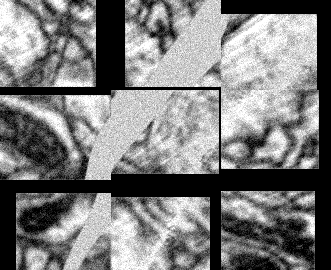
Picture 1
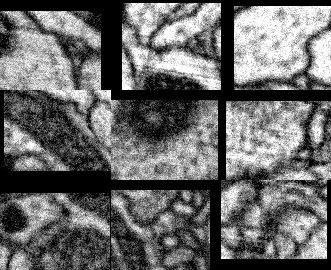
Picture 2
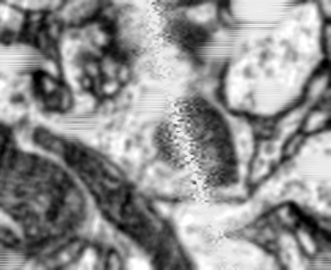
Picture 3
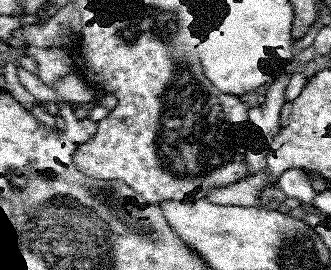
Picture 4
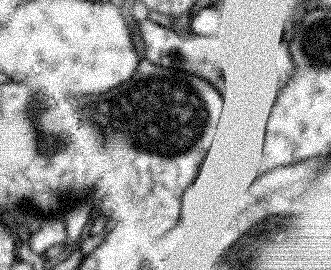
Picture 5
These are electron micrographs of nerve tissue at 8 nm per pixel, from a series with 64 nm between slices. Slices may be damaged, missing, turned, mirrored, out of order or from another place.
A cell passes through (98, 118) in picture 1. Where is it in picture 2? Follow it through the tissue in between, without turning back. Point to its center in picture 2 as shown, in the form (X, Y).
(96, 88)

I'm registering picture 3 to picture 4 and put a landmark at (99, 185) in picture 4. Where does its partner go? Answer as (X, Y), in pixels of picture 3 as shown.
(86, 159)

